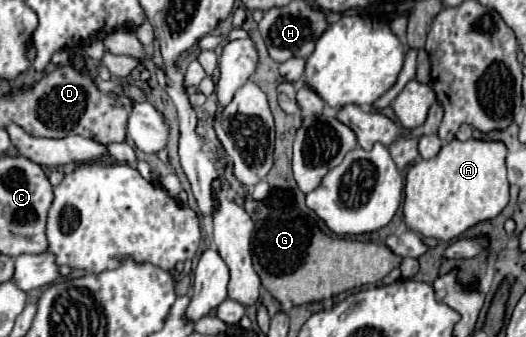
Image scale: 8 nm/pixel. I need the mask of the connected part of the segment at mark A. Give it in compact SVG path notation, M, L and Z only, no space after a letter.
M452 140L446 142L438 156L430 160L420 160L414 164L406 174L406 188L404 188L404 220L406 226L422 236L438 238L438 240L452 240L458 238L470 226L496 218L504 206L508 204L508 178L506 178L506 146L500 140Z

